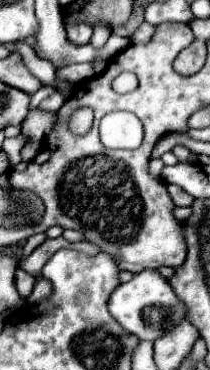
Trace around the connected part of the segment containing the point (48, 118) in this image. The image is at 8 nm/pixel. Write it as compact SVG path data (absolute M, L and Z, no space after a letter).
M31 109L25 123L21 125L21 133L25 137L25 143L29 141L43 141L55 127L57 113L43 111L43 109Z

